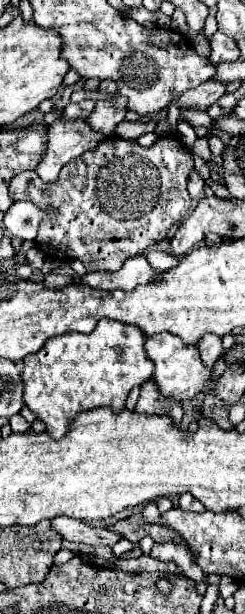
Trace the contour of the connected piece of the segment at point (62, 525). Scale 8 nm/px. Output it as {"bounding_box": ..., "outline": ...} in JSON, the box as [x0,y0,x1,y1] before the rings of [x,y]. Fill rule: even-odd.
{"bounding_box":[52,516,122,546],"outline":[[[66,516],[54,518],[52,528],[68,542],[84,542],[84,544],[90,544],[90,546],[96,546],[96,544],[112,546],[118,540],[122,540],[122,534],[118,534],[110,528],[92,528],[84,522],[78,522],[78,520],[66,518]]]}

